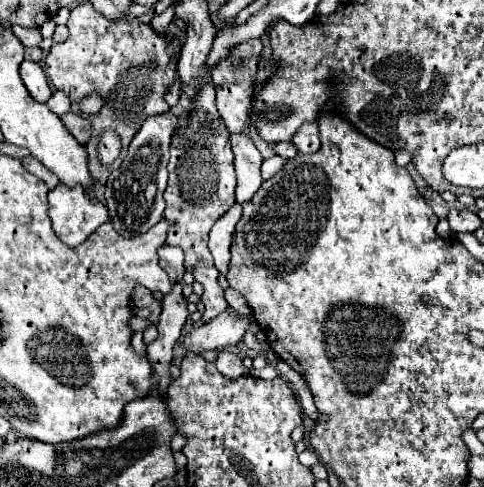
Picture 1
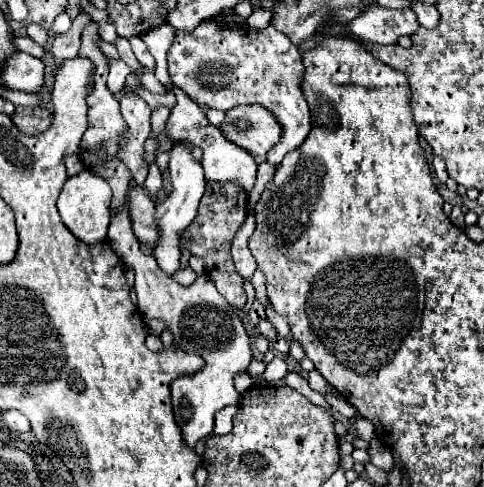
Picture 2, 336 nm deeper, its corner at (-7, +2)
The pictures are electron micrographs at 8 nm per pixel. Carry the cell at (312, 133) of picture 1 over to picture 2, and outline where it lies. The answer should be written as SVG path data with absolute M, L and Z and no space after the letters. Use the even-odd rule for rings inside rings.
M200 23L192 33L176 31L176 39L168 51L168 71L172 83L200 105L222 111L242 103L270 107L284 129L278 149L270 149L266 155L272 165L280 165L288 151L300 147L312 129L310 107L302 93L302 55L274 25L254 33L248 27L222 29L216 23Z

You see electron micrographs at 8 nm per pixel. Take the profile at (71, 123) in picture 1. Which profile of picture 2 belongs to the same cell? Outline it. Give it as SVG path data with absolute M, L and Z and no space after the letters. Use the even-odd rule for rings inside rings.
M18 107L16 113L12 115L12 121L16 123L16 127L24 133L24 135L40 135L48 129L48 125L52 125L54 113L44 109L44 107Z

